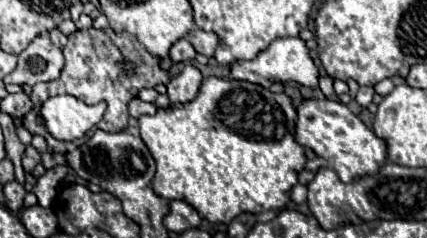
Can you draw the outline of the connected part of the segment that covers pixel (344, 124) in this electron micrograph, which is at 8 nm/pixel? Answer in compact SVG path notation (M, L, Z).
M306 99L296 107L296 143L312 149L332 163L338 177L348 183L358 175L374 175L386 161L386 145L344 103L334 99Z

